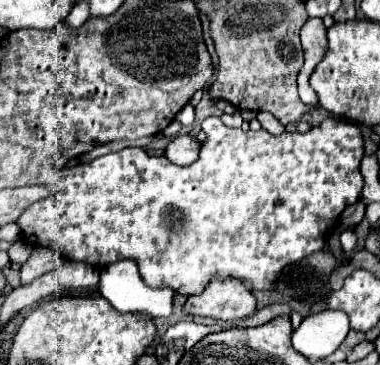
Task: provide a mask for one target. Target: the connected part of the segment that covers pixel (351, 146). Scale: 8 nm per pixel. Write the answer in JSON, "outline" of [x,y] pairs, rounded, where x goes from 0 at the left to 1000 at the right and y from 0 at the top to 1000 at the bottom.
{"outline":[[[542,323],[532,334],[532,359],[545,370],[545,381],[529,397],[526,433],[500,455],[447,449],[447,438],[437,427],[395,427],[374,405],[326,405],[316,416],[263,427],[263,433],[232,444],[226,455],[163,466],[158,471],[168,482],[163,493],[132,493],[121,504],[132,515],[132,537],[121,537],[121,548],[100,548],[79,570],[68,570],[53,592],[53,603],[42,603],[42,614],[53,619],[58,641],[68,647],[68,658],[84,674],[137,679],[163,712],[211,712],[226,723],[247,723],[253,734],[274,734],[295,718],[347,707],[363,718],[368,751],[379,756],[384,778],[447,784],[468,805],[484,805],[484,811],[526,805],[563,751],[574,751],[574,762],[595,762],[595,756],[632,762],[632,767],[653,773],[668,795],[716,795],[716,773],[732,756],[732,745],[753,723],[784,718],[784,712],[816,701],[821,690],[847,685],[858,668],[858,641],[889,608],[900,575],[953,542],[953,510],[958,510],[958,488],[947,477],[947,438],[958,427],[953,367],[937,340],[921,340],[921,334],[889,329],[889,323],[863,323],[842,345],[811,356],[800,367],[747,362],[737,373],[716,373],[700,356],[637,362],[632,351],[616,356],[616,351],[589,345],[589,334],[579,323]]]}

